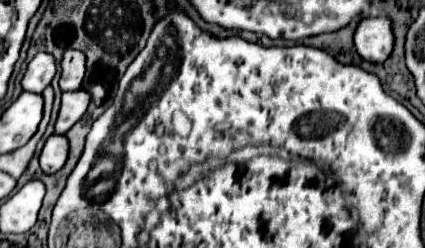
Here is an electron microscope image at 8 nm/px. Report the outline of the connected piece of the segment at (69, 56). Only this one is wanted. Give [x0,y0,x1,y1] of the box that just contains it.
[59,50,85,92]

